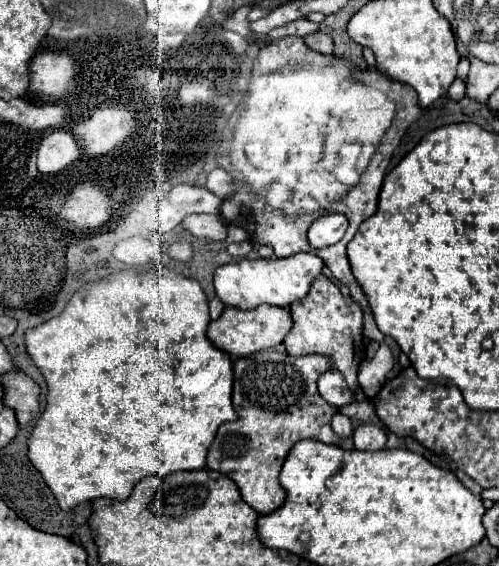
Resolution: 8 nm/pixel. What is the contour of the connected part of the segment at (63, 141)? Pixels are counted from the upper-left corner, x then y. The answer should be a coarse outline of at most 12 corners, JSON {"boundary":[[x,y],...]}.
{"boundary":[[54,131],[38,147],[38,171],[54,173],[82,157],[70,131]]}

